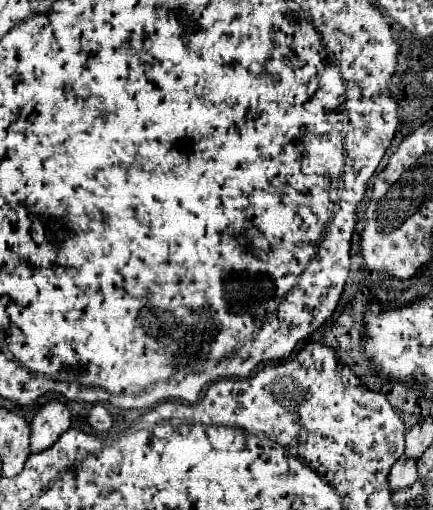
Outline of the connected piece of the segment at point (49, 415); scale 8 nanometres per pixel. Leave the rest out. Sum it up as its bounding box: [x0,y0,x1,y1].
[30,400,72,452]

